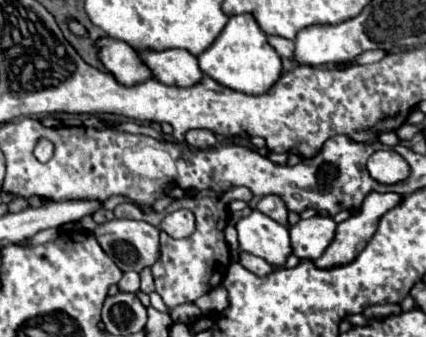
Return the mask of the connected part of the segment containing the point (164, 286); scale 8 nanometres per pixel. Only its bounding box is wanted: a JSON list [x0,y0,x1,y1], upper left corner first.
[113,187,251,309]

